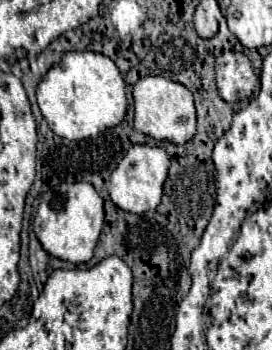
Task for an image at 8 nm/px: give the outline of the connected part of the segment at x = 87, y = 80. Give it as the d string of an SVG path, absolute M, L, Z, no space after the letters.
M66 52L38 82L38 106L54 134L66 140L84 140L122 122L128 102L124 80L116 64L98 52Z

